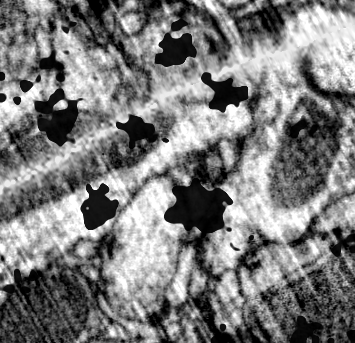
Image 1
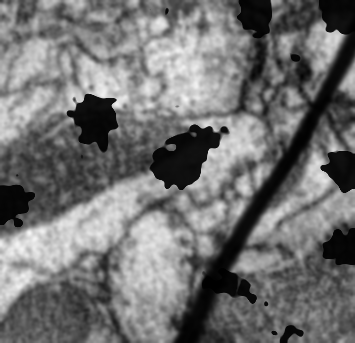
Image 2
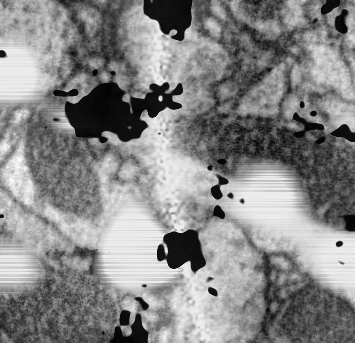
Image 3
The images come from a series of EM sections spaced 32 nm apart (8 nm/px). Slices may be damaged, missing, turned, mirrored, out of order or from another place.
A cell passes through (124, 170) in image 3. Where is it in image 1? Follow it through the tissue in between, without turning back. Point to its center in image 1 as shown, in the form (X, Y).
(229, 153)

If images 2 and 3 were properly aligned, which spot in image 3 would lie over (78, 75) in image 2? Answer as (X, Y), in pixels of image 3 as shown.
(285, 81)

